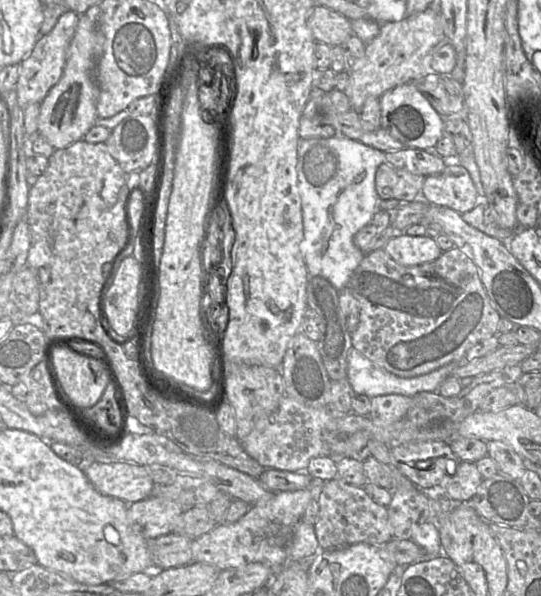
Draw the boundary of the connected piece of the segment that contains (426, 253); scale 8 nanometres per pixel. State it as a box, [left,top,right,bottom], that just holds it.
[383,233,443,266]

